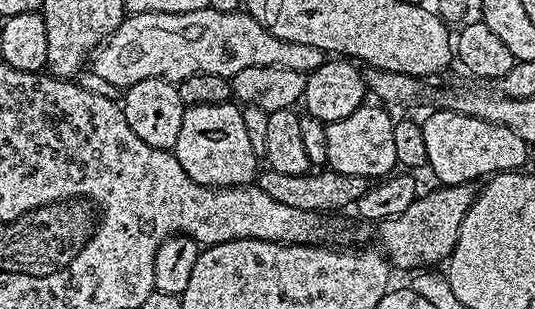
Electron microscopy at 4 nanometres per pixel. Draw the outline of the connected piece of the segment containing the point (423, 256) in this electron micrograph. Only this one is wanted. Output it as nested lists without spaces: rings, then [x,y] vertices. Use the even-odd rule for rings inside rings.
[[[470,183],[445,187],[436,186],[436,191],[420,194],[419,198],[392,219],[385,219],[378,224],[379,243],[392,268],[403,271],[418,272],[420,269],[431,269],[442,264],[453,253],[457,245],[457,233],[461,233],[461,221],[475,201],[476,188]]]

